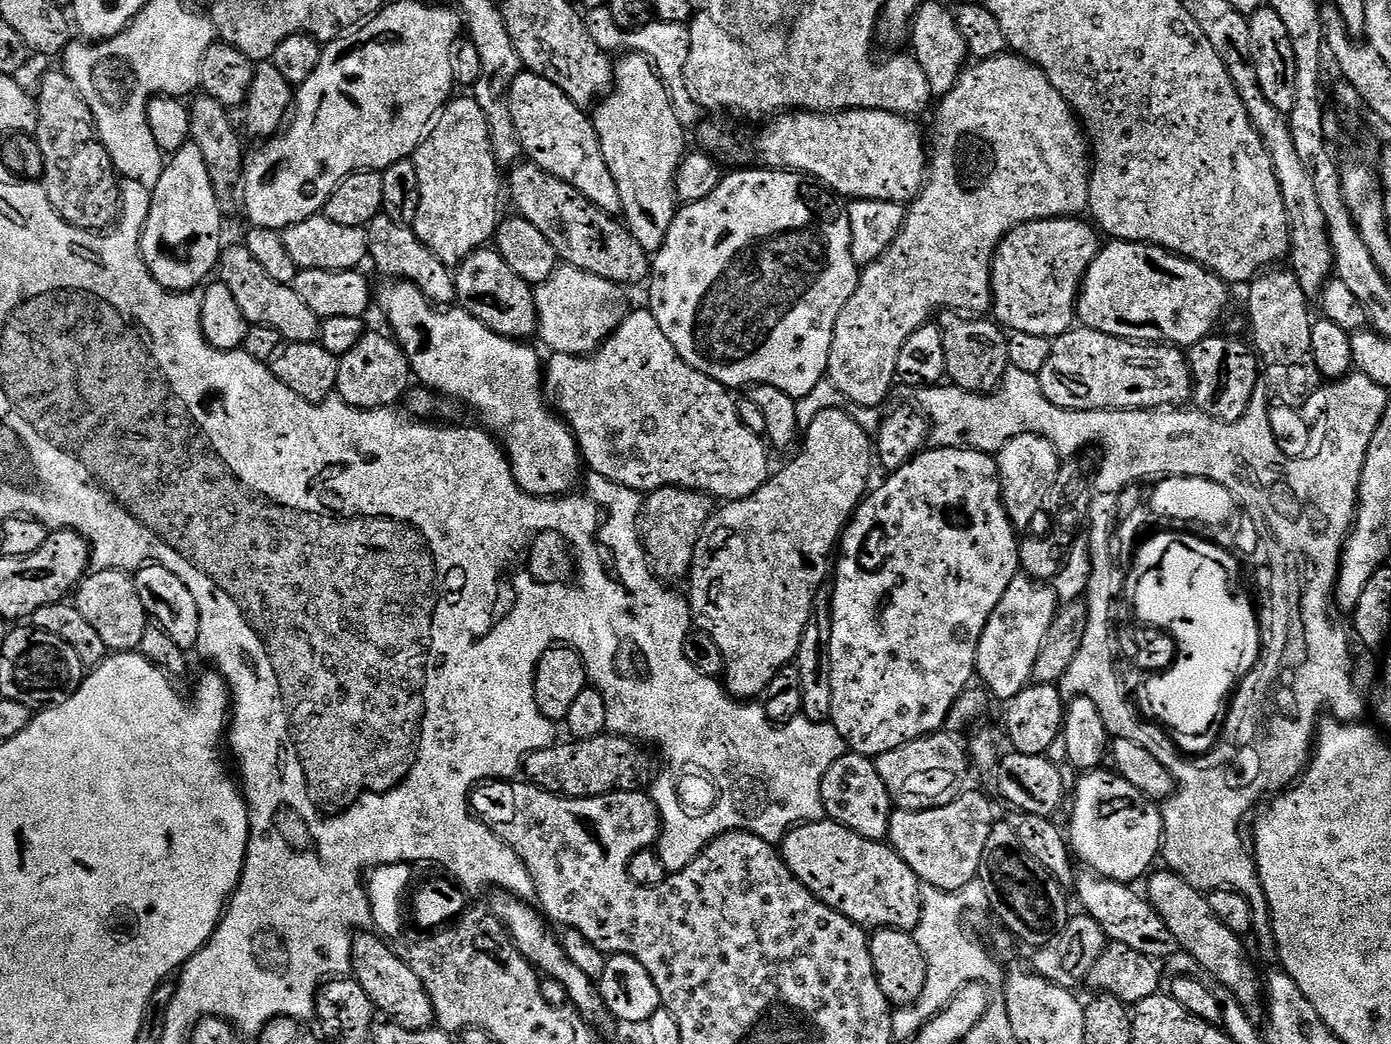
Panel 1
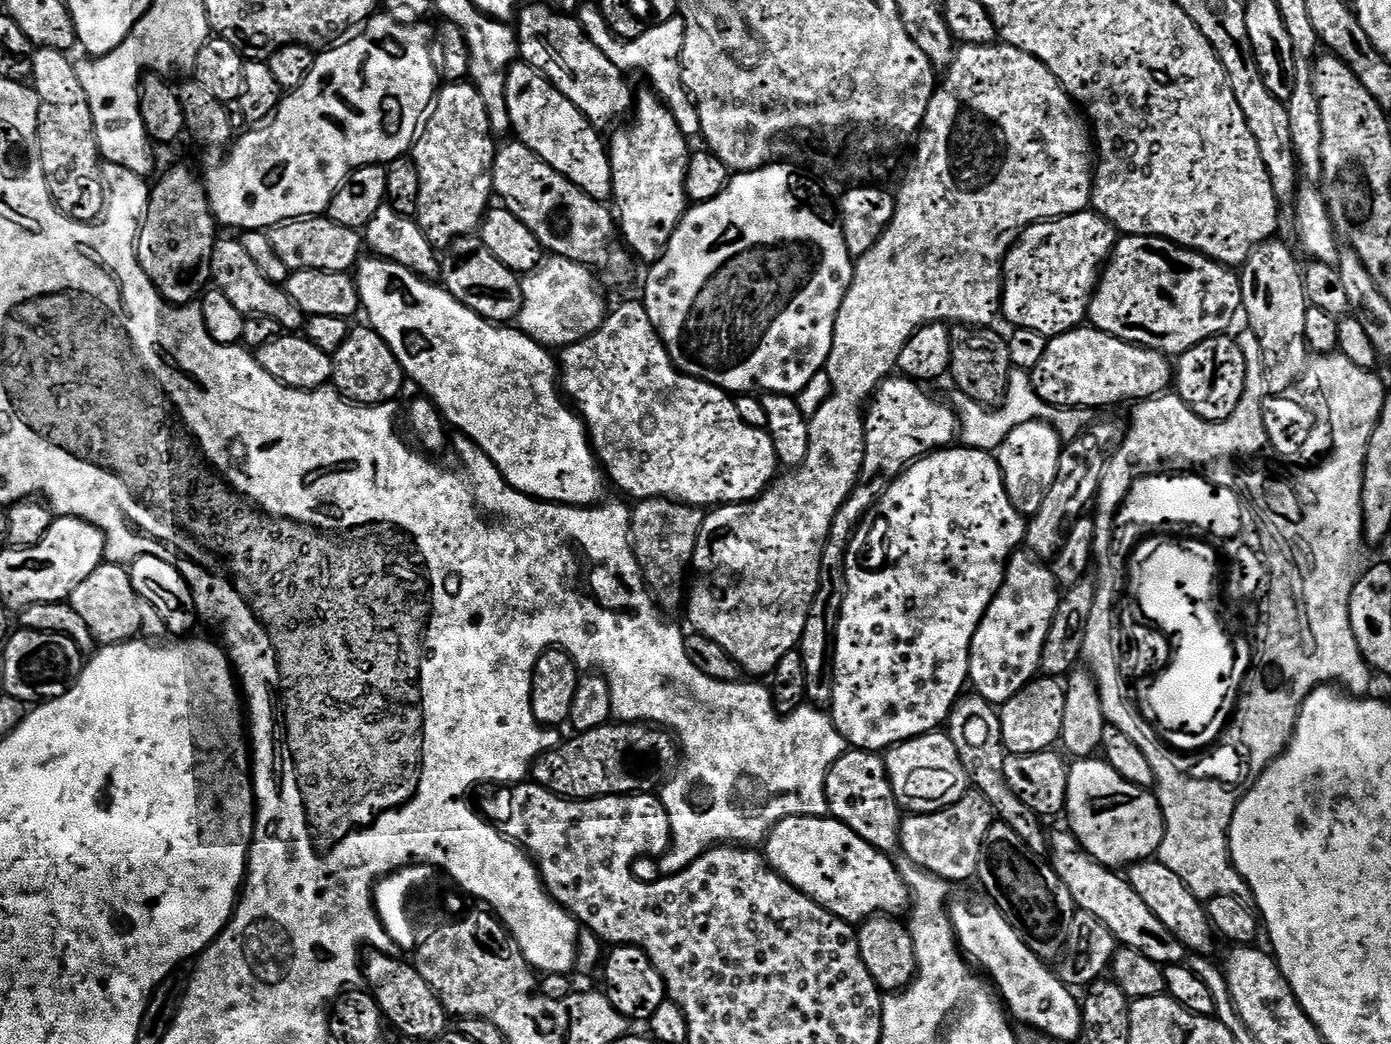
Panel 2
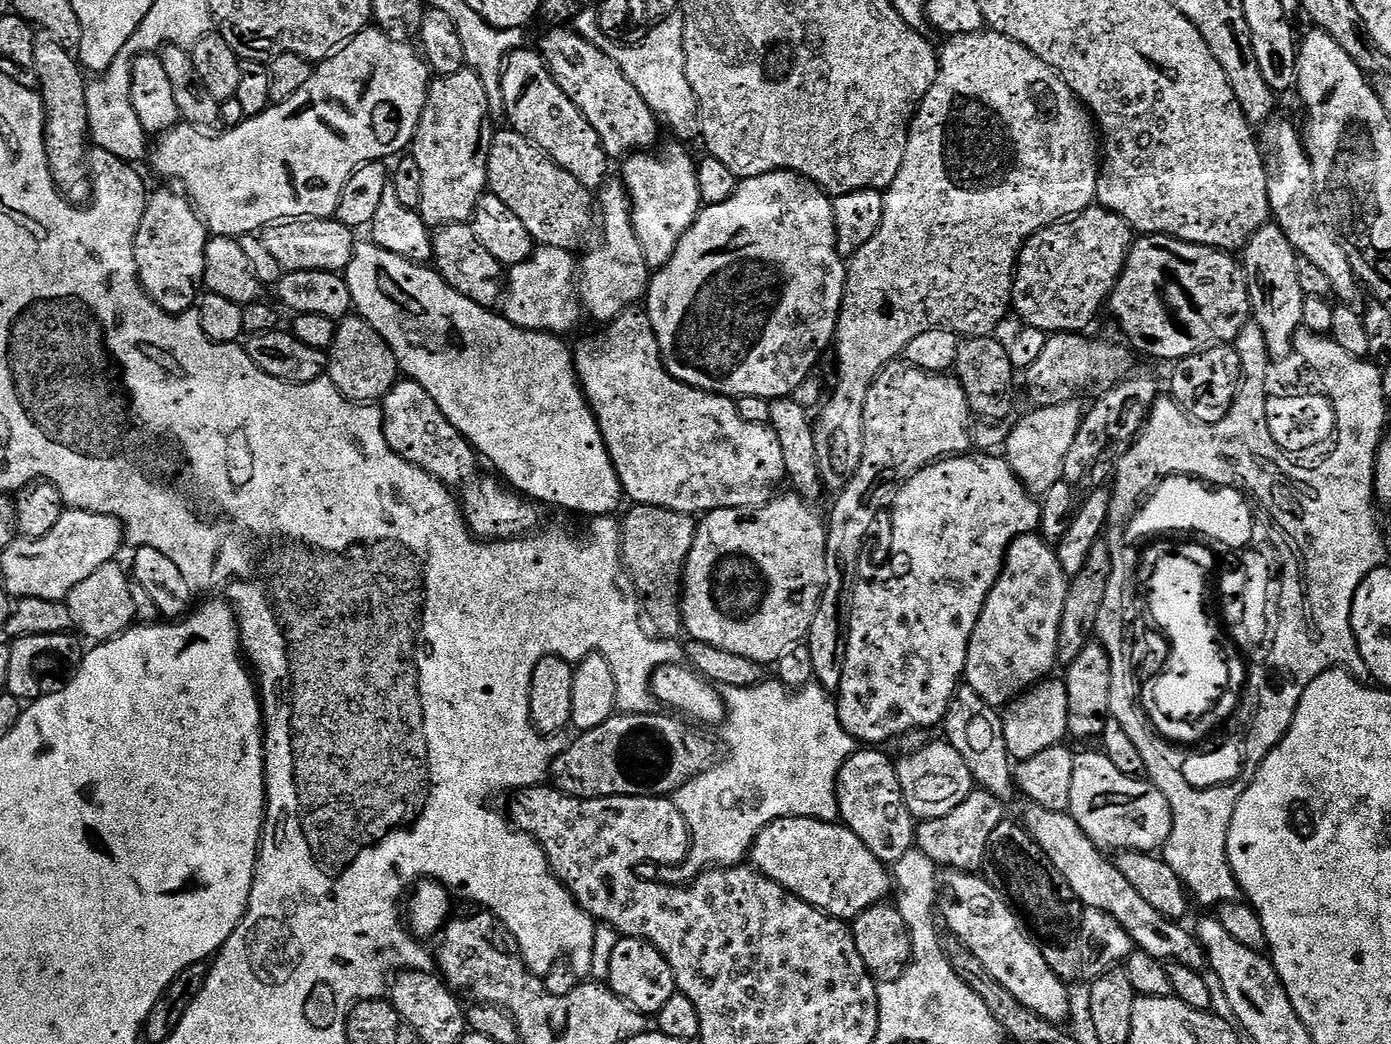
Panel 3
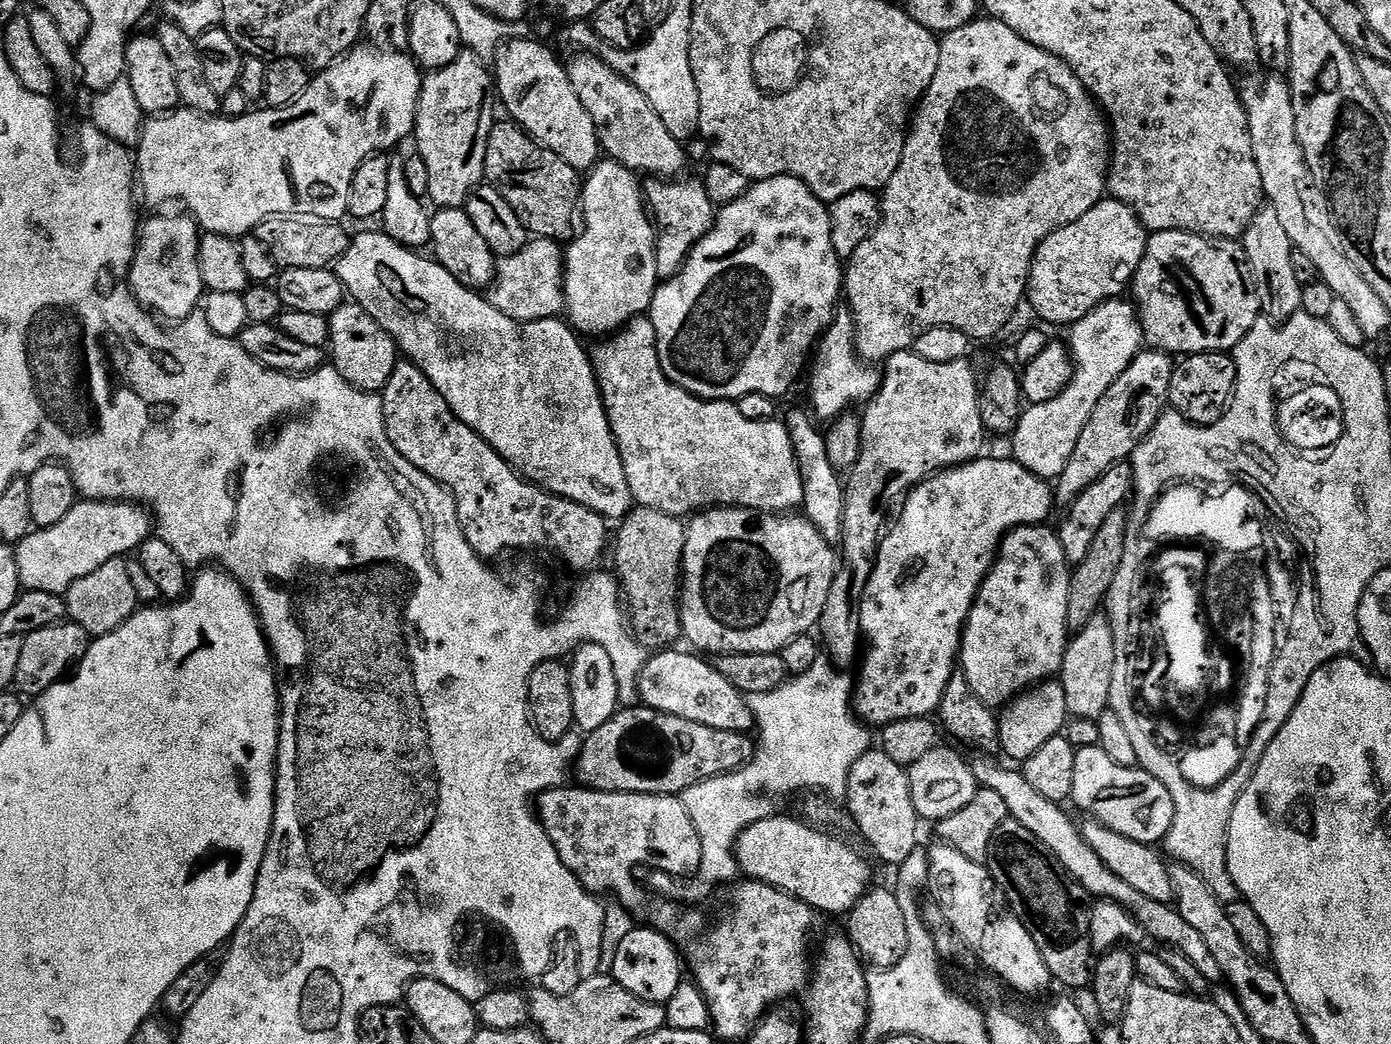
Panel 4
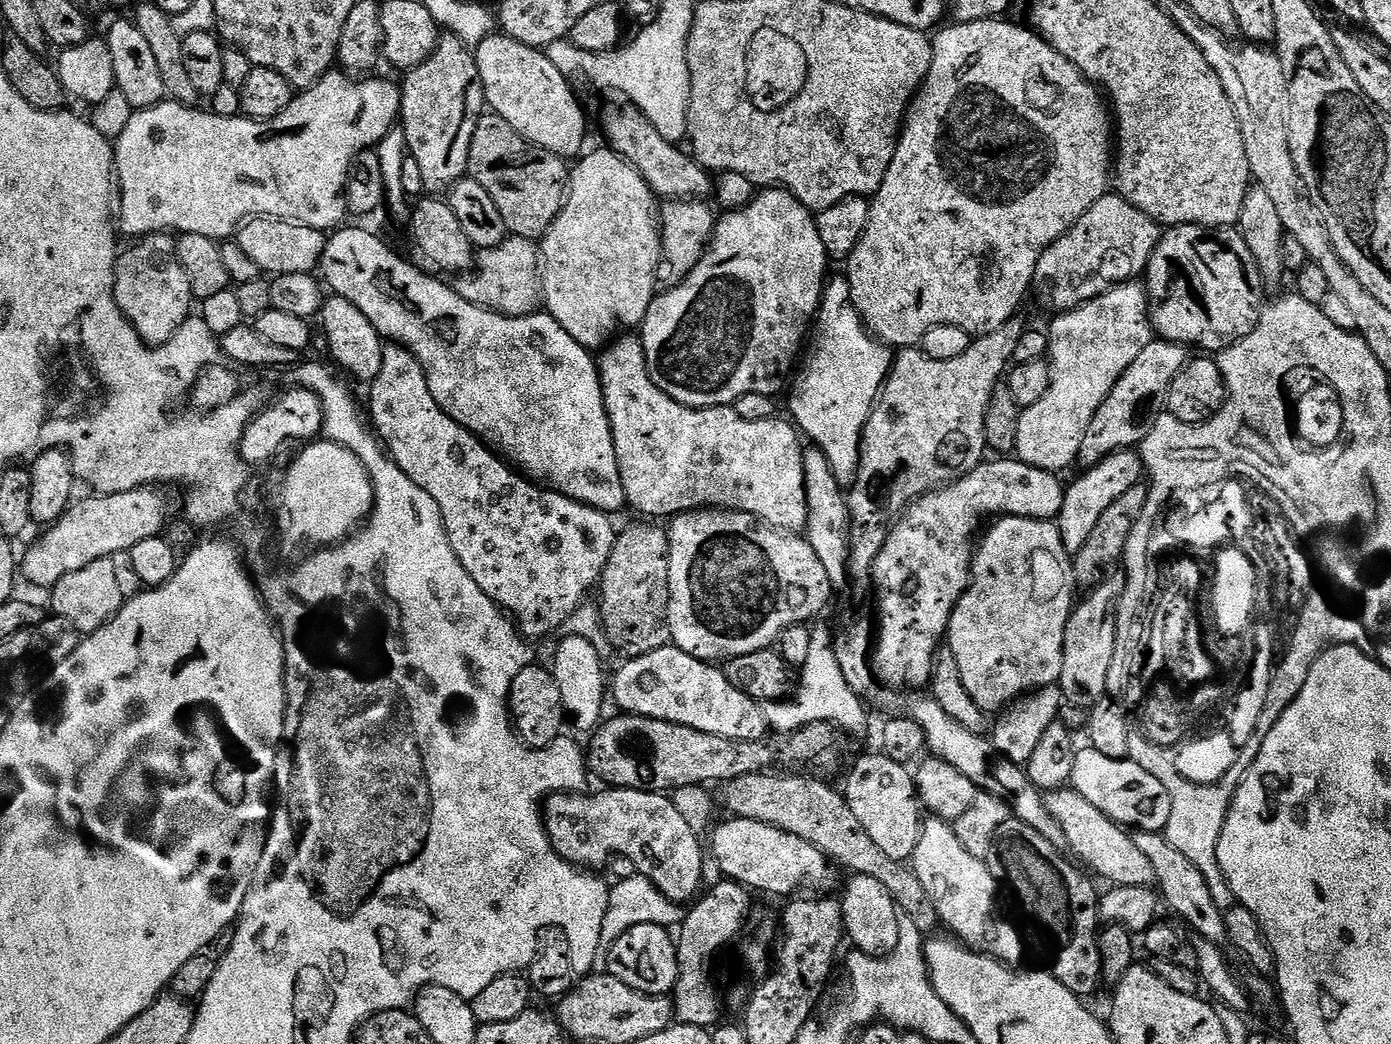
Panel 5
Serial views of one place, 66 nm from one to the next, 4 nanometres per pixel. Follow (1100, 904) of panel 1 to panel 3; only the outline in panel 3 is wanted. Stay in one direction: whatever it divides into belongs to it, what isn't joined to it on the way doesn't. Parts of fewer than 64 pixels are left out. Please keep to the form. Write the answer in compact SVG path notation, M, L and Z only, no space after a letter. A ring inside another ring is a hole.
M1029 803L1027 807L1024 820L1022 819L1023 827L1028 829L1032 840L1046 854L1054 870L1058 870L1058 874L1066 878L1066 886L1070 886L1077 901L1085 909L1093 908L1110 914L1110 918L1114 918L1118 926L1122 926L1122 930L1130 934L1133 945L1139 951L1152 955L1158 961L1188 960L1187 930L1179 928L1181 925L1177 921L1169 920L1158 910L1154 910L1154 906L1150 906L1150 902L1146 902L1146 898L1142 898L1142 894L1138 894L1138 890L1134 890L1134 886L1130 886L1130 882L1122 878L1115 863L1107 860L1108 856L1079 828L1078 822L1068 812L1046 810L1033 803Z

